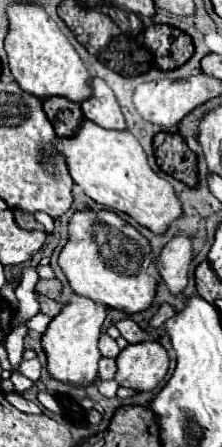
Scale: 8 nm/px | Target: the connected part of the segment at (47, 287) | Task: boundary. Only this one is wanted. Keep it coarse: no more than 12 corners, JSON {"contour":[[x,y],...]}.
{"contour":[[58,278],[38,280],[34,292],[60,300],[62,282]]}

